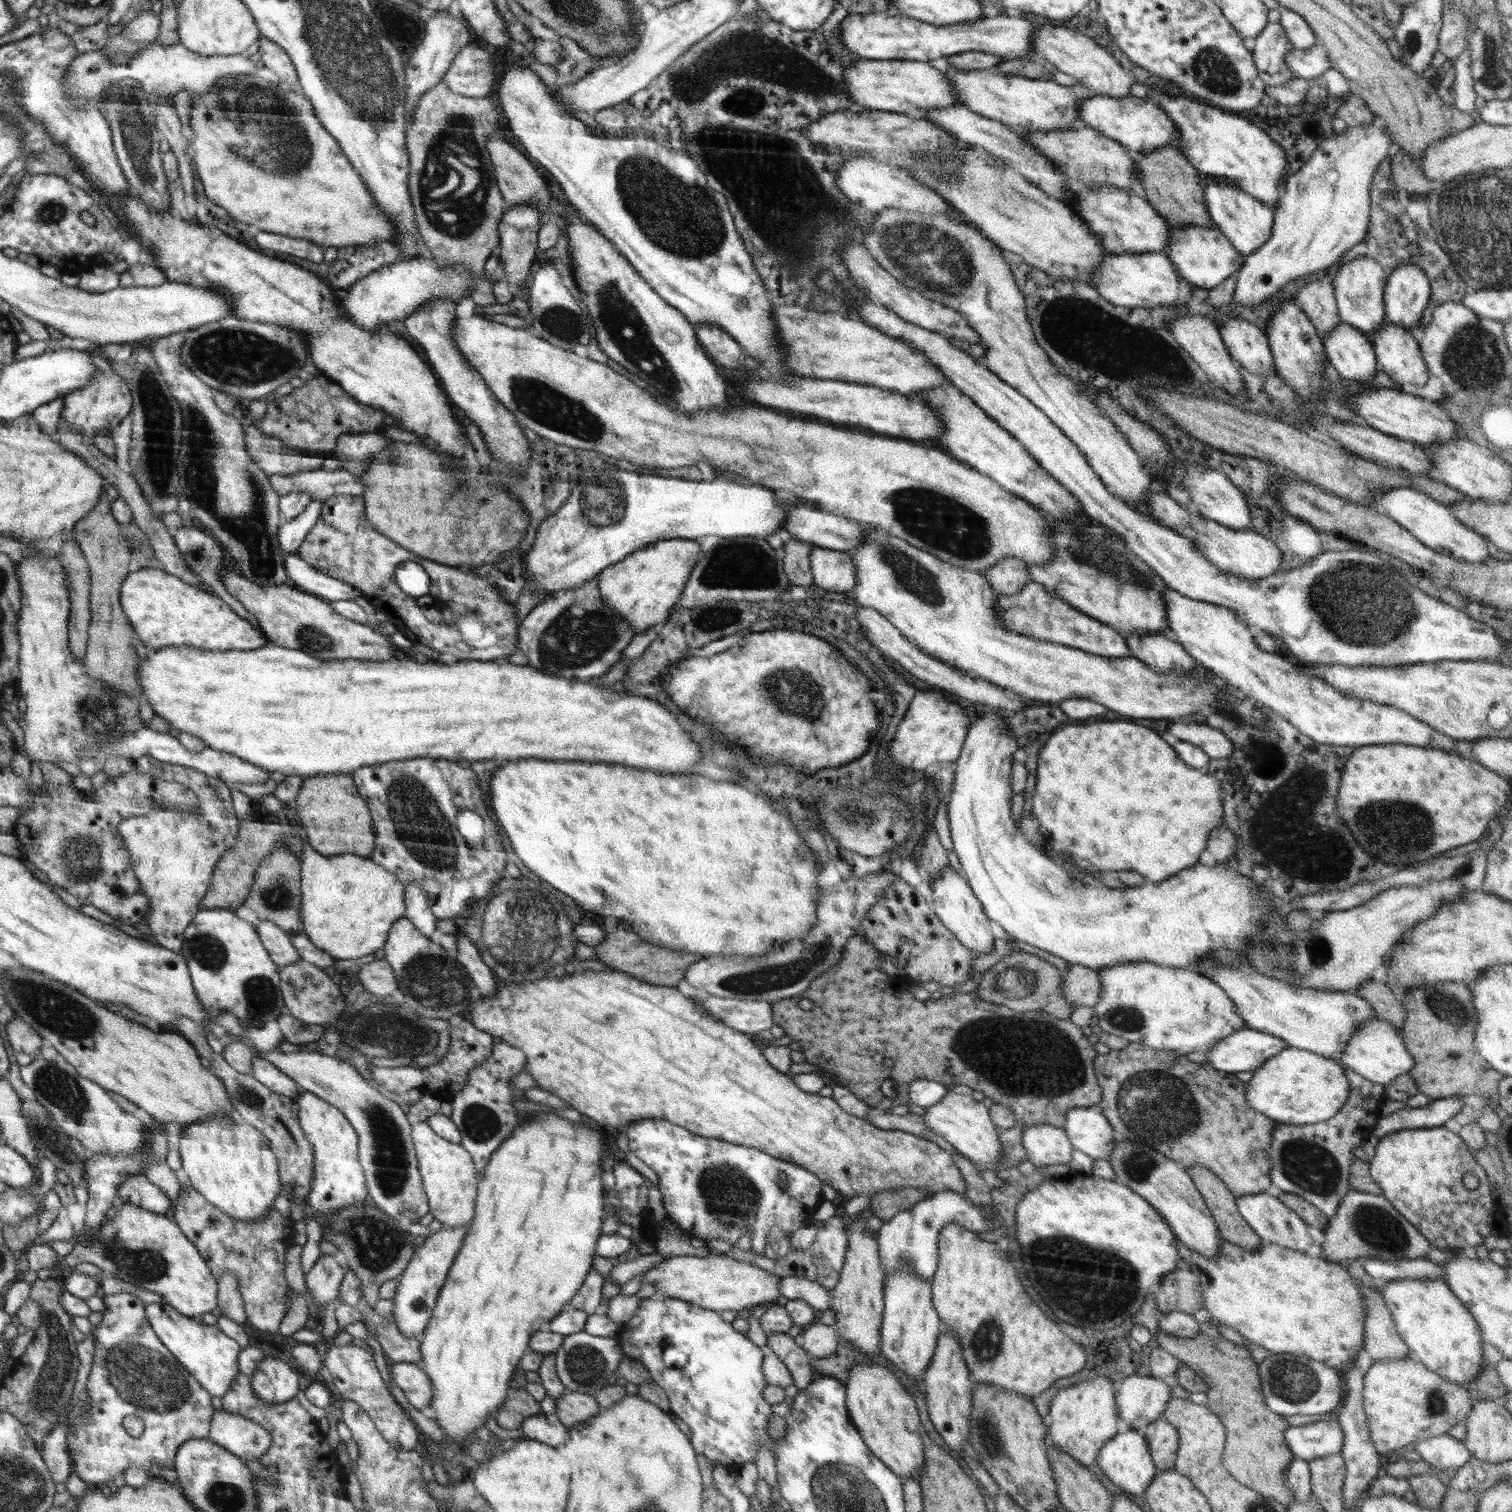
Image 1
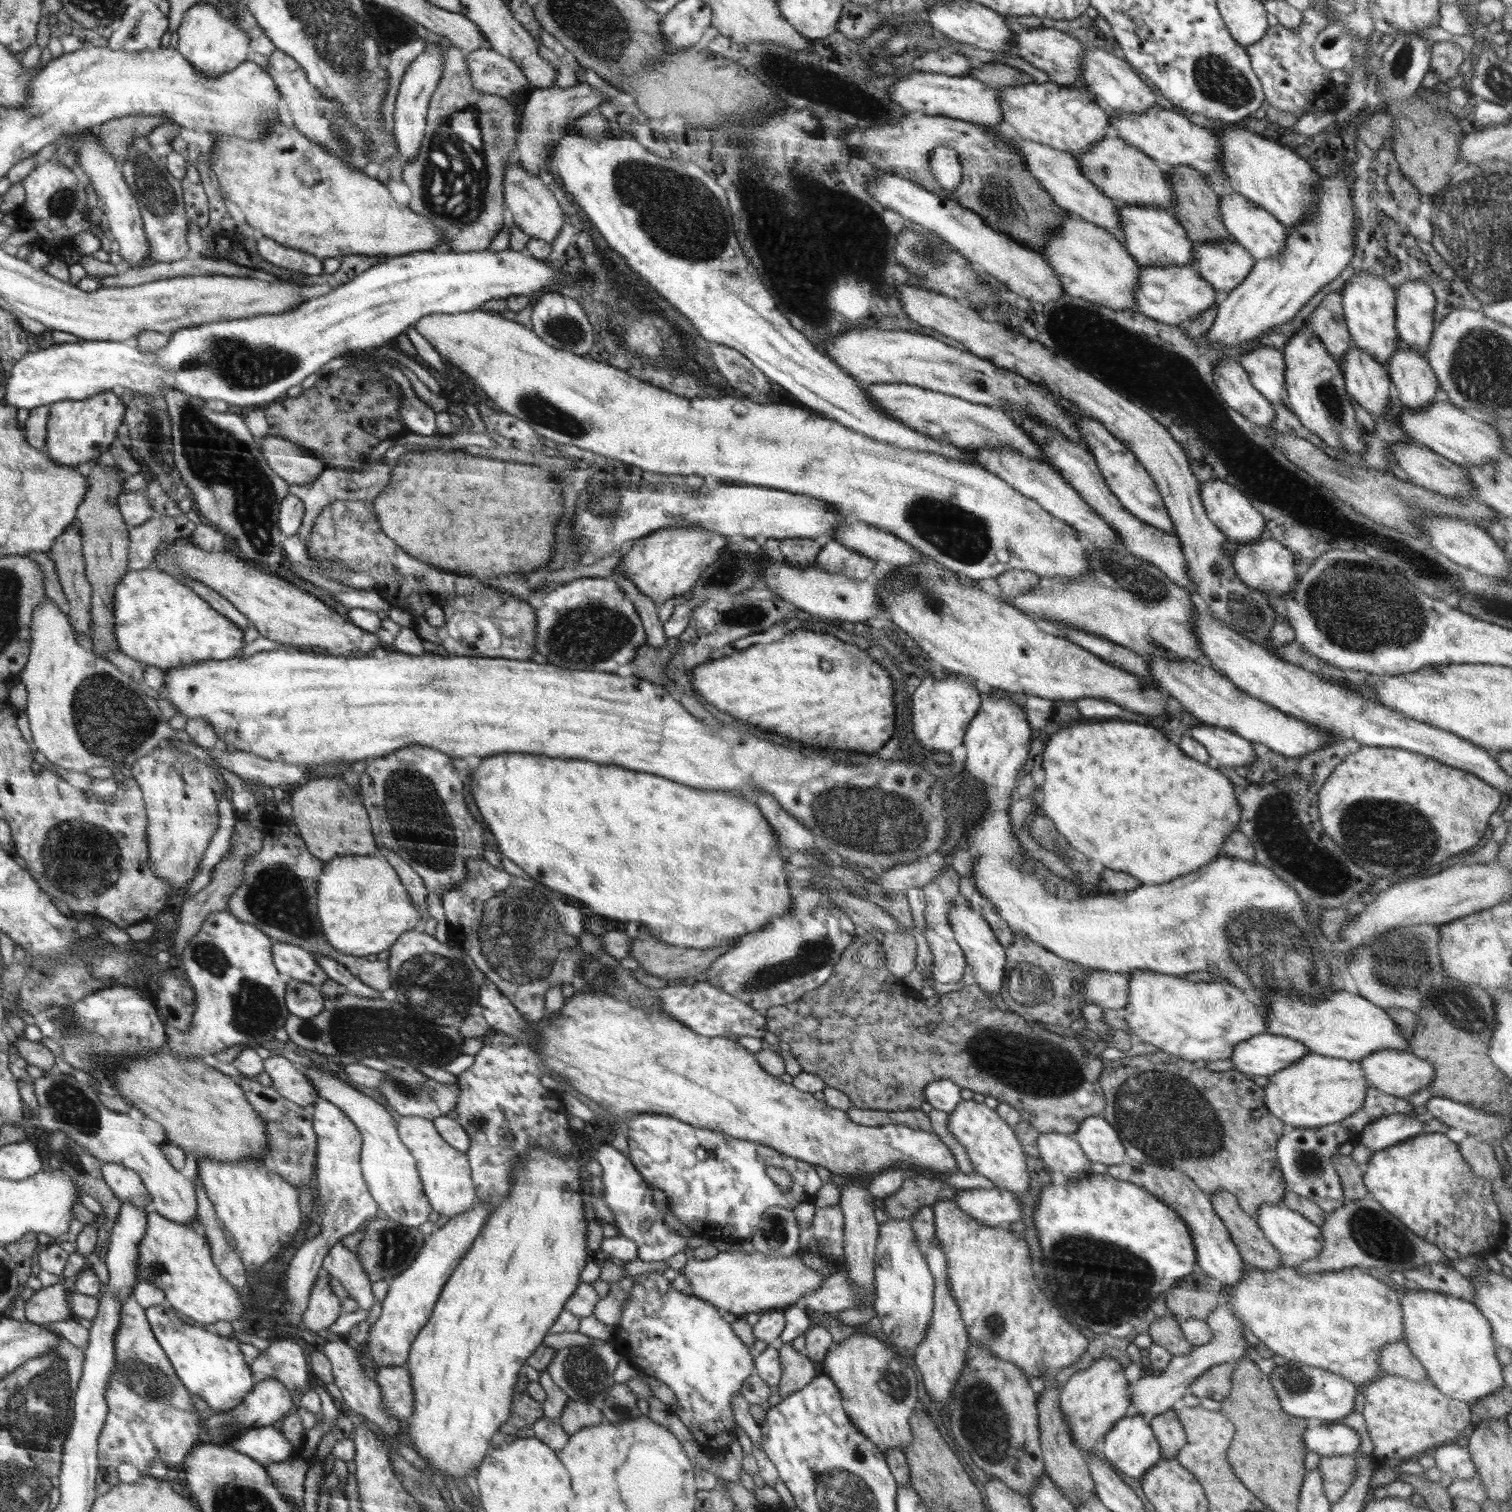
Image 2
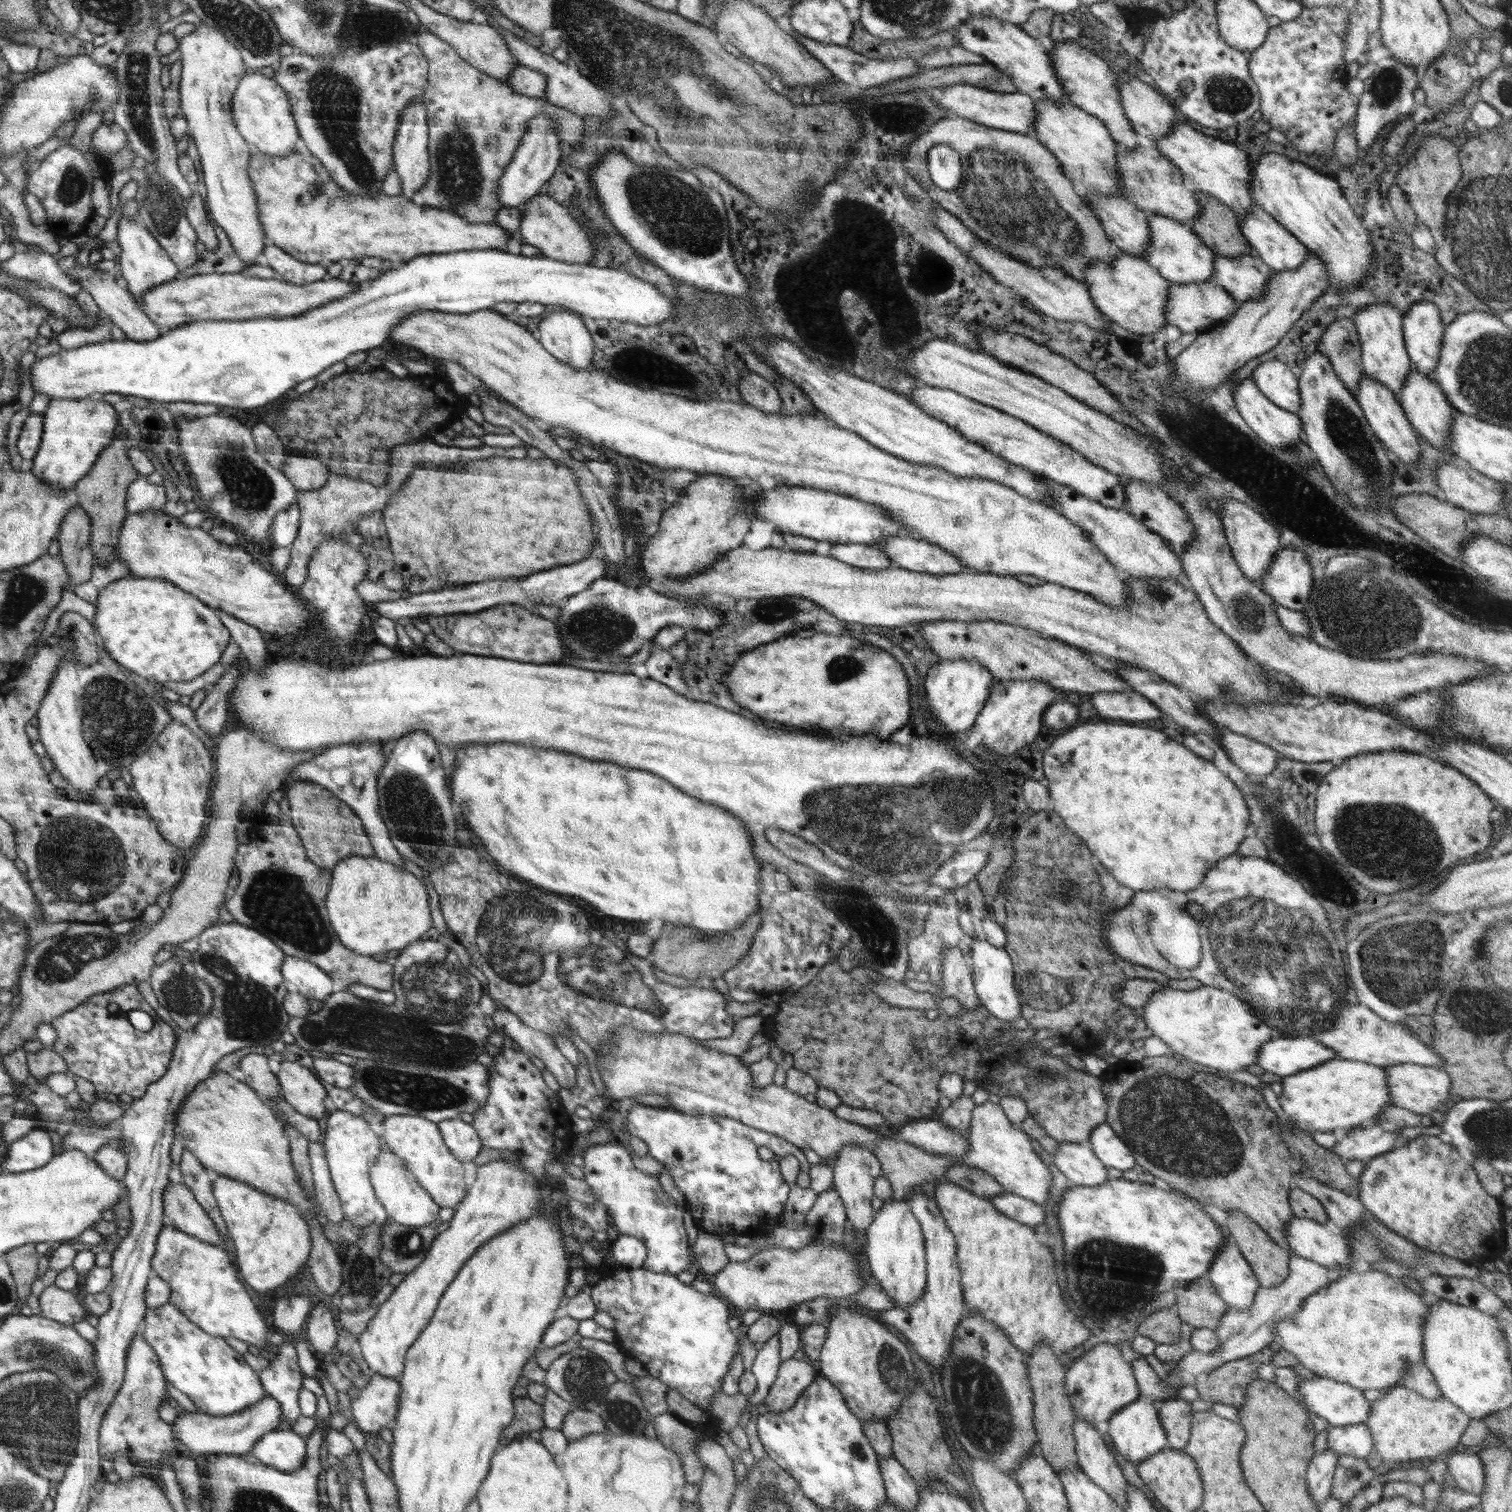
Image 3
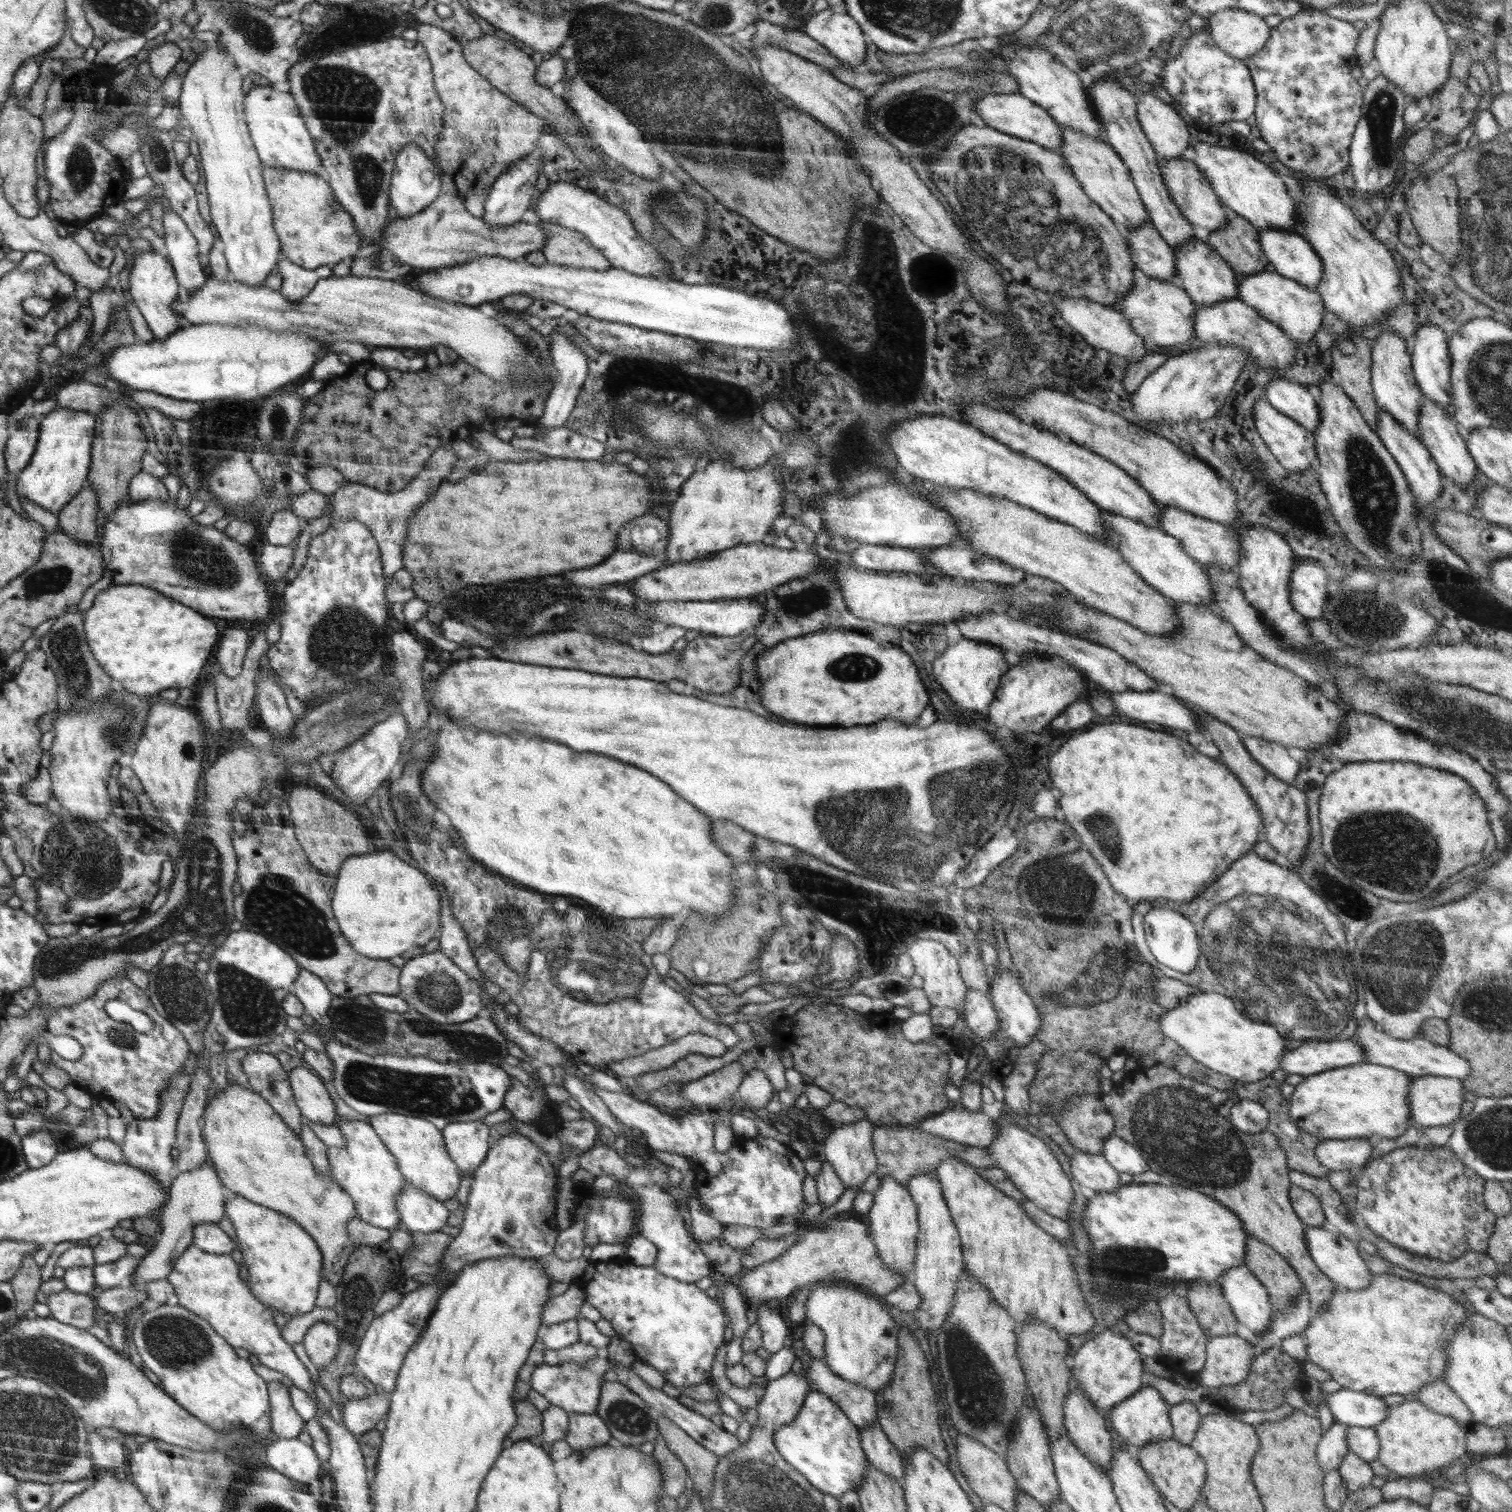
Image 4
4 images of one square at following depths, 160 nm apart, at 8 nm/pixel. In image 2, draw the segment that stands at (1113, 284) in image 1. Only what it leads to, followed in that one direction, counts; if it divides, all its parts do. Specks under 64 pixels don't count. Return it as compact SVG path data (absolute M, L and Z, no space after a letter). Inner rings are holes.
M1150 265L1138 271L1138 282L1133 294L1136 311L1140 315L1163 322L1164 324L1186 324L1206 312L1210 306L1219 304L1223 294L1206 282L1190 265Z

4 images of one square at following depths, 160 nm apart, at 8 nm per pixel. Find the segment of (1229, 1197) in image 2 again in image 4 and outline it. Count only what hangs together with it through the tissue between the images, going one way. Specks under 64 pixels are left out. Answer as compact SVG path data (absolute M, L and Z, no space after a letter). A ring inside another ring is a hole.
M1250 1235L1245 1255L1247 1268L1266 1287L1273 1306L1280 1311L1293 1307L1303 1287L1294 1268L1270 1245Z

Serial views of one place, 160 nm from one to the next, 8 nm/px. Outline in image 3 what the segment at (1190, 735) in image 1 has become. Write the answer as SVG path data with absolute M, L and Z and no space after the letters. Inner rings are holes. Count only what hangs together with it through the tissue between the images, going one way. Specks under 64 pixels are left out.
M1228 729L1221 732L1219 744L1228 758L1247 775L1267 775L1280 757L1273 748Z

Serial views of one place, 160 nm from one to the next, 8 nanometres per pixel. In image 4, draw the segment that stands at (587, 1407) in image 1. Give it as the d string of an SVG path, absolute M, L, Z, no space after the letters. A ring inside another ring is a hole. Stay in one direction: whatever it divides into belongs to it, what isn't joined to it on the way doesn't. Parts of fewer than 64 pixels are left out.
M569 1414L569 1432L565 1441L574 1452L613 1442L605 1421L595 1414Z

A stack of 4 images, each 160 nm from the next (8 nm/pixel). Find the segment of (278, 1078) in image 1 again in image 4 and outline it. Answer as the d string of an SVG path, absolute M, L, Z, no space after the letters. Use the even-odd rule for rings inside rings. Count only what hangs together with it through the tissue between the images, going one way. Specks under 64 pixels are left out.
M305 1065L298 1066L288 1073L292 1082L293 1097L301 1113L318 1124L337 1123L337 1109L324 1087L324 1080Z

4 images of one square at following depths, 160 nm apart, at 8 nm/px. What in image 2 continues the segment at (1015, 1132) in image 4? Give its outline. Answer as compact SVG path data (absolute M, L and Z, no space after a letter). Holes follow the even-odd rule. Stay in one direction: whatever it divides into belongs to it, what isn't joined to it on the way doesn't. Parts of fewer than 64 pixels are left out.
M962 1099L948 1115L948 1132L966 1148L970 1164L974 1172L986 1176L997 1188L1008 1190L1014 1194L1026 1192L1030 1187L1030 1177L1024 1164L1024 1151L1010 1127L998 1113L974 1099Z

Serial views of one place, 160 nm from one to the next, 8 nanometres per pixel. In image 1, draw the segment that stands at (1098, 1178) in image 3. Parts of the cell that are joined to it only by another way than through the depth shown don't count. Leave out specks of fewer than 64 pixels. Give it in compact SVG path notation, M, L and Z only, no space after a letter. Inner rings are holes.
M1048 1124L1024 1127L1022 1147L1026 1148L1028 1161L1034 1164L1036 1173L1041 1175L1043 1167L1070 1166L1074 1152L1065 1130Z

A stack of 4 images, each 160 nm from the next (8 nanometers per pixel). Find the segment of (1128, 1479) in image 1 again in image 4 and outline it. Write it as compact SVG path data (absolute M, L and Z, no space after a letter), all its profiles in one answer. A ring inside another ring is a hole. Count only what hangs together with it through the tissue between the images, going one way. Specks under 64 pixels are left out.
M1144 1385L1132 1396L1129 1396L1110 1410L1111 1428L1114 1428L1118 1436L1122 1436L1125 1444L1128 1444L1136 1451L1150 1443L1164 1442L1173 1438L1169 1408L1170 1406L1155 1388Z

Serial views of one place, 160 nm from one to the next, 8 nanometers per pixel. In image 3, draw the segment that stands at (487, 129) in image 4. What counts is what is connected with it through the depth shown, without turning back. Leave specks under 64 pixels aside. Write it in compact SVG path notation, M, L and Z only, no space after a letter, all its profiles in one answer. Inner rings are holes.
M426 31L418 34L418 48L421 48L422 54L428 61L428 76L427 85L424 87L422 99L424 100L425 106L428 112L429 121L429 162L430 162L430 182L426 186L422 187L422 190L416 194L414 202L418 205L427 205L430 207L436 207L442 209L442 211L450 211L456 213L458 216L464 216L465 220L475 222L476 224L492 224L496 222L496 212L500 208L500 202L498 202L498 183L502 180L502 173L505 172L506 168L509 167L510 162L513 160L515 154L514 150L518 148L518 144L521 144L521 140L528 132L528 126L530 120L533 119L534 115L538 113L546 113L550 115L557 122L557 135L562 141L572 142L574 144L580 144L580 140L583 138L584 132L584 117L570 112L569 109L560 108L554 104L548 103L544 98L534 98L530 96L524 96L523 94L514 93L513 89L506 85L504 82L491 77L490 75L482 72L478 67L474 67L462 58L457 52L457 49L453 47L448 41L445 41L436 34Z

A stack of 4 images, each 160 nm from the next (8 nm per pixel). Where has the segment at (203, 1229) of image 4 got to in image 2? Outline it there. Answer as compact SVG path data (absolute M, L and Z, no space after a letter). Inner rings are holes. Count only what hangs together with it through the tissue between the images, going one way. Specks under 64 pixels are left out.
M56 1064L44 1070L45 1073L33 1079L33 1087L39 1106L50 1108L54 1120L66 1136L84 1147L88 1156L102 1163L116 1163L134 1170L145 1184L146 1191L152 1198L148 1209L170 1220L189 1226L198 1214L197 1196L193 1180L174 1169L160 1146L154 1144L142 1130L138 1120L127 1113L107 1109L100 1099L100 1093L90 1083L88 1073L72 1067L72 1074L64 1074Z

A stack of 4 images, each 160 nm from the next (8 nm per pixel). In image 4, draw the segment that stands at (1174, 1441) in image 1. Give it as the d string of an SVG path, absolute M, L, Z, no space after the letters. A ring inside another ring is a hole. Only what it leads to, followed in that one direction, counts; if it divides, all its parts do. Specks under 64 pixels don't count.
M1184 1401L1169 1408L1173 1438L1180 1444L1190 1444L1198 1430L1202 1416L1196 1404Z

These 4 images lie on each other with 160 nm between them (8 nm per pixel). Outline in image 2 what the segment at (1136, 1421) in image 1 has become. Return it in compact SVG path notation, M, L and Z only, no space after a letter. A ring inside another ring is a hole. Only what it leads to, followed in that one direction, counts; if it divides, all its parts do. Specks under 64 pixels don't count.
M1225 1299L1220 1300L1219 1305L1210 1312L1205 1321L1214 1334L1208 1344L1195 1347L1192 1352L1184 1356L1173 1356L1170 1364L1158 1376L1146 1375L1137 1381L1129 1382L1130 1410L1132 1412L1128 1416L1140 1414L1149 1421L1156 1415L1177 1407L1190 1383L1212 1367L1212 1364L1236 1361L1246 1354L1248 1342L1242 1336L1244 1324L1233 1315Z

